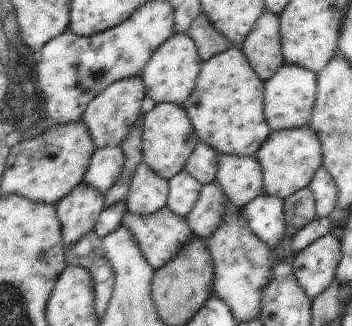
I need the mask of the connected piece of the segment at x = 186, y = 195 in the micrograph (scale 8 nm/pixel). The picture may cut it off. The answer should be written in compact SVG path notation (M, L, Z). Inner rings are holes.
M186 170L177 173L168 183L169 190L166 206L177 216L186 218L196 205L201 189L204 186Z

